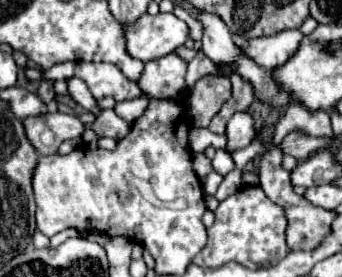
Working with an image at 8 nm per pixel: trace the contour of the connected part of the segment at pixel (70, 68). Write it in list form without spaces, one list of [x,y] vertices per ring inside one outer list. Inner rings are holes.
[[[62,62],[48,70],[42,70],[40,74],[42,80],[52,82],[78,76],[88,84],[94,98],[112,96],[116,102],[121,102],[144,96],[136,82],[128,82],[128,78],[124,78],[124,74],[120,74],[116,66],[104,62]]]

